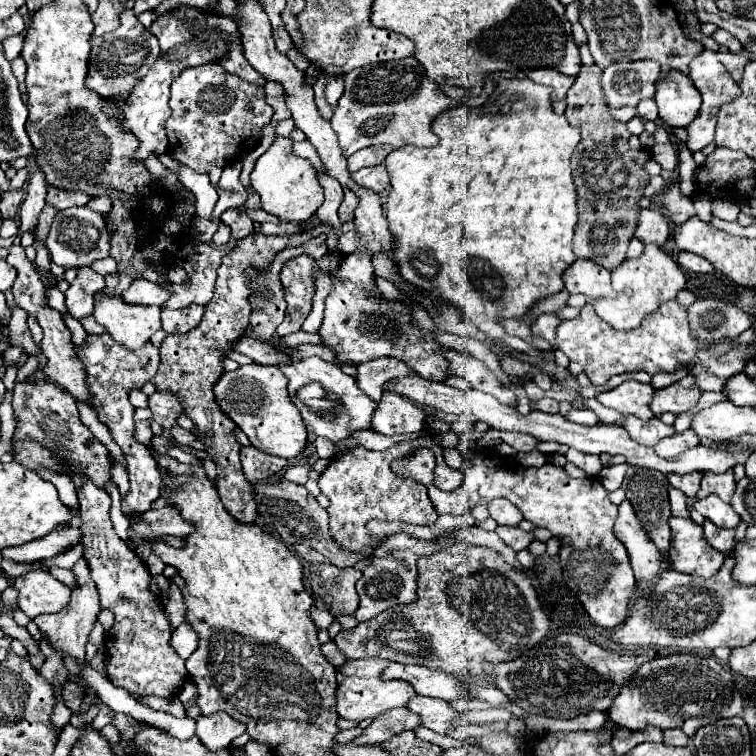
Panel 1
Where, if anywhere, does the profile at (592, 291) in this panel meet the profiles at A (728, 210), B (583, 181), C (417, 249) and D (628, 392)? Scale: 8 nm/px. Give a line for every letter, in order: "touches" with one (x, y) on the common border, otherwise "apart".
A: apart
B: touches (595, 262)
C: touches (565, 271)
D: apart

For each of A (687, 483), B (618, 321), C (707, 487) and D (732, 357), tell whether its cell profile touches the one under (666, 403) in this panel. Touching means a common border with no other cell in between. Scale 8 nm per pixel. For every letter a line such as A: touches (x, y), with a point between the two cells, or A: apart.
A: apart
B: apart
C: apart
D: touches (695, 381)

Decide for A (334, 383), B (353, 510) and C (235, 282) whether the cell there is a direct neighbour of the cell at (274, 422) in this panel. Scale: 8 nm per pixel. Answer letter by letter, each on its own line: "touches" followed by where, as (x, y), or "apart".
A: touches (291, 399)
B: apart
C: touches (219, 404)

